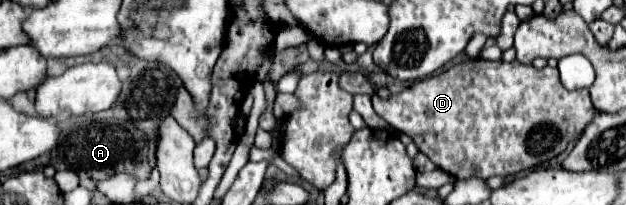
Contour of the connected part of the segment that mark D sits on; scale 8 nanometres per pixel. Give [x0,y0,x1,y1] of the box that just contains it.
[373,58,595,180]

